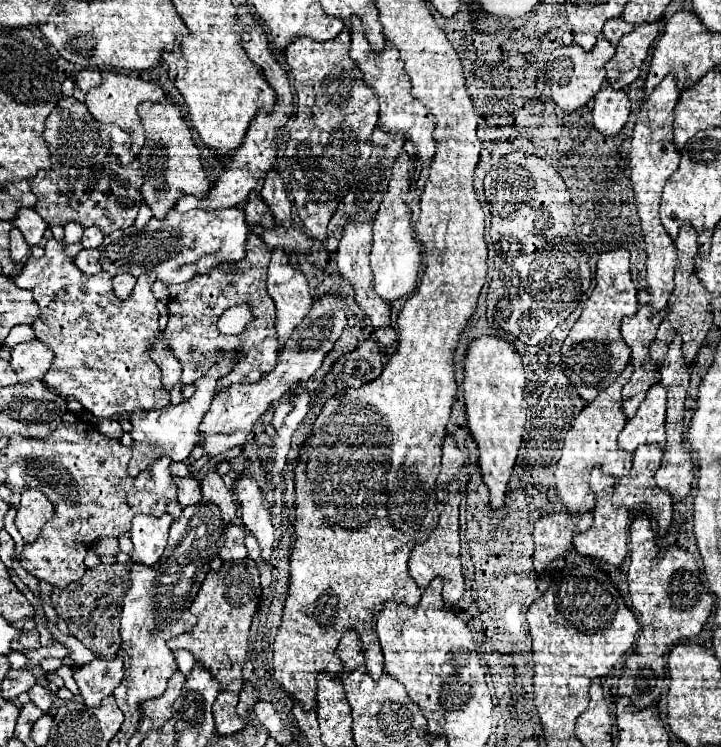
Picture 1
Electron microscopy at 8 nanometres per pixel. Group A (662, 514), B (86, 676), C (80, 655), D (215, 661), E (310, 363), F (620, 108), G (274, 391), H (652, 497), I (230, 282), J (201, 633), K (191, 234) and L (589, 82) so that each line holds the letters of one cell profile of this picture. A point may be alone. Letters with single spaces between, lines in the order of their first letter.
A H
B
C
D J
E G
F
I
K
L

